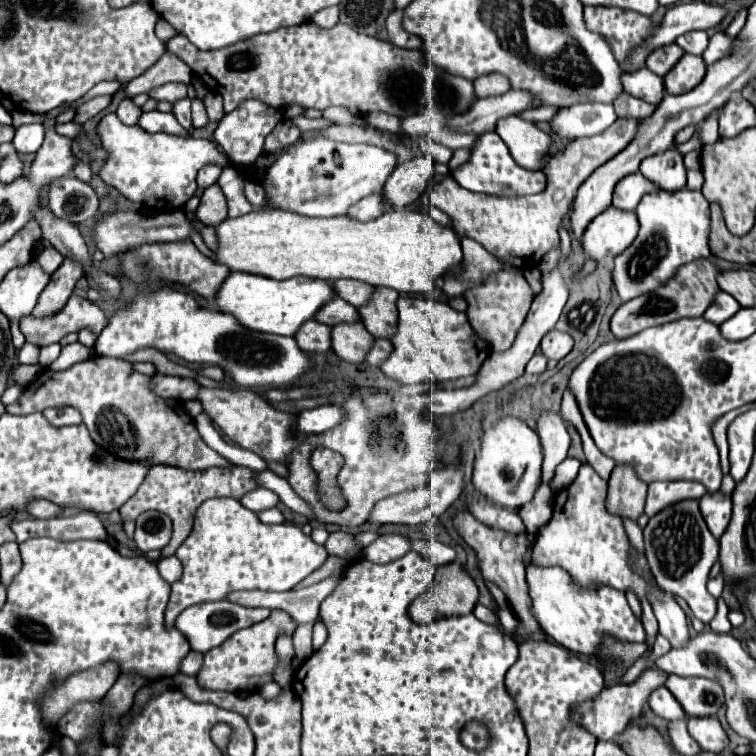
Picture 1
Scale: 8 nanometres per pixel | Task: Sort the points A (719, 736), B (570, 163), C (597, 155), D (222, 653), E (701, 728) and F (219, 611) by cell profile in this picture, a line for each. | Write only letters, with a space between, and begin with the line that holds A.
A E
B C
D
F

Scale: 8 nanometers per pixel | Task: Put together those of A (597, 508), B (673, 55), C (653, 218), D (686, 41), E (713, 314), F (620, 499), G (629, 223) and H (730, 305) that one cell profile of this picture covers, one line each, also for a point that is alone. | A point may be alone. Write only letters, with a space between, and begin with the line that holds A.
A
B
C
D
E H
F
G

